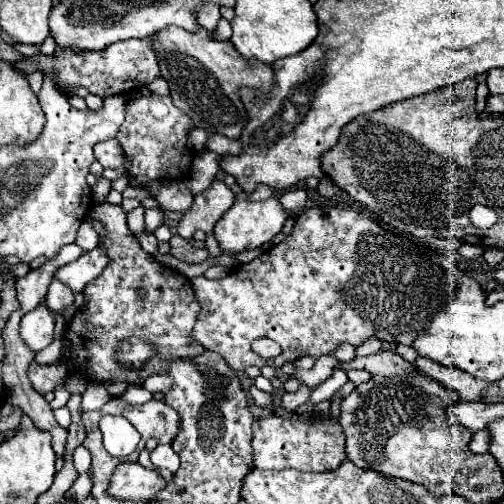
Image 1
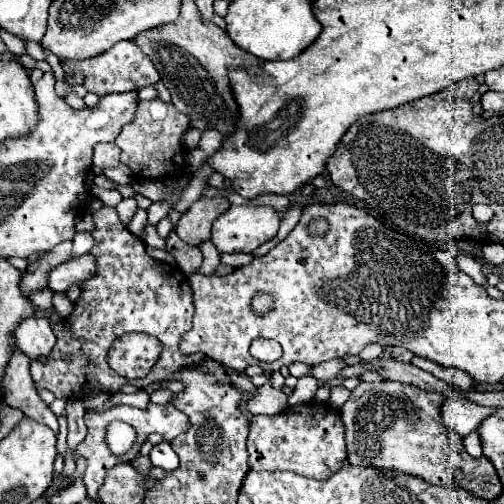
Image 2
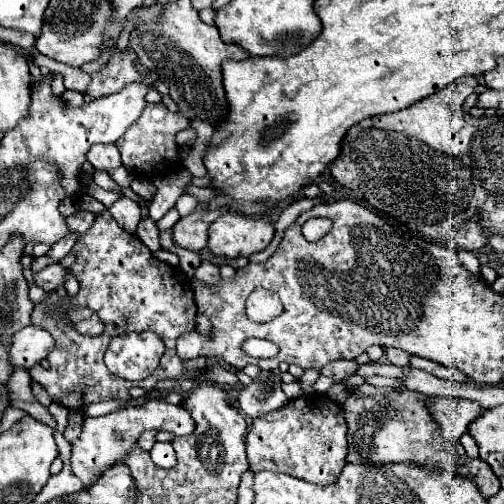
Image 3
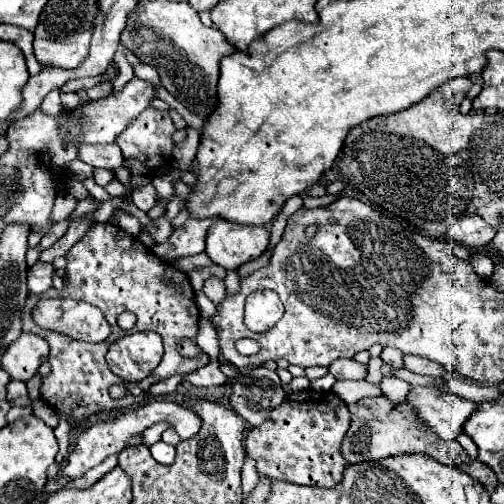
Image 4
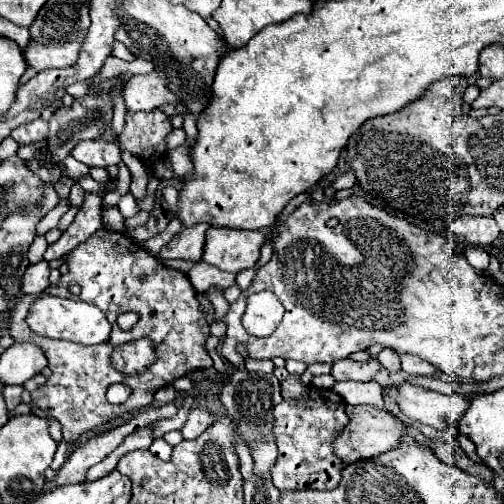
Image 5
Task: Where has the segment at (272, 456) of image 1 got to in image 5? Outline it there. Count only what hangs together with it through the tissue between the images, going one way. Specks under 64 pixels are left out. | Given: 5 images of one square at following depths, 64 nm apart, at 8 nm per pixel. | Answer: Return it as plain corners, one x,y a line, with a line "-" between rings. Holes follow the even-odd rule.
288,376
282,382
282,394
302,394
300,398
282,400
274,408
272,436
278,446
278,458
270,474
278,490
332,490
342,478
344,462
334,454
332,442
348,426
344,400
332,390
316,390
300,384
300,376

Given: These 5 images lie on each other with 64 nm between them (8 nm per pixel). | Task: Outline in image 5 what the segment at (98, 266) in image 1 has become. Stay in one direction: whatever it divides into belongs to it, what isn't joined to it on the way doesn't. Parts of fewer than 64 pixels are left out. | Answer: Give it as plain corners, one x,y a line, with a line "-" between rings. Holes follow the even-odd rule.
48,262
30,264
22,279
22,292
24,294
42,294
50,286
48,282

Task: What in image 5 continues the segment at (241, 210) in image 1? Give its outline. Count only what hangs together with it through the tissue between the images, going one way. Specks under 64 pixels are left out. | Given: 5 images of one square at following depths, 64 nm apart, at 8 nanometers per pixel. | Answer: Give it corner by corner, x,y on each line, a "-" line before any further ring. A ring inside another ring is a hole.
208,228
202,260
226,270
240,272
250,268
260,258
260,248
266,242
262,230
234,230
234,228

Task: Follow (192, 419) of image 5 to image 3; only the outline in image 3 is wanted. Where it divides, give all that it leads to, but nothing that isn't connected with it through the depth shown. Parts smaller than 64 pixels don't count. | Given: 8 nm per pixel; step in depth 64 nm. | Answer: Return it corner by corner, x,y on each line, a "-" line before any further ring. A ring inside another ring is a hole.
148,400
144,406
126,406
118,412
98,418
86,416
82,436
72,446
72,472
82,480
86,490
92,488
106,468
122,462
124,456
136,448
140,434
146,430
166,430
174,436
186,436
194,430
194,420
184,408
160,400
-
118,436
122,436
122,440
118,440

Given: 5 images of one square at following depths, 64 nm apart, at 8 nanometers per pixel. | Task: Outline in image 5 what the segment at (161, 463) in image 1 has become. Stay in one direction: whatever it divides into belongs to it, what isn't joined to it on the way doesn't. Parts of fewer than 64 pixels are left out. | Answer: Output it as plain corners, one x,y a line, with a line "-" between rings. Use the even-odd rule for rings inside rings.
162,438
152,442
152,446
150,446
150,452
152,452
154,456
158,456
160,460
164,460
164,462
168,462
168,460
172,458
172,446
170,446
170,444
166,444

